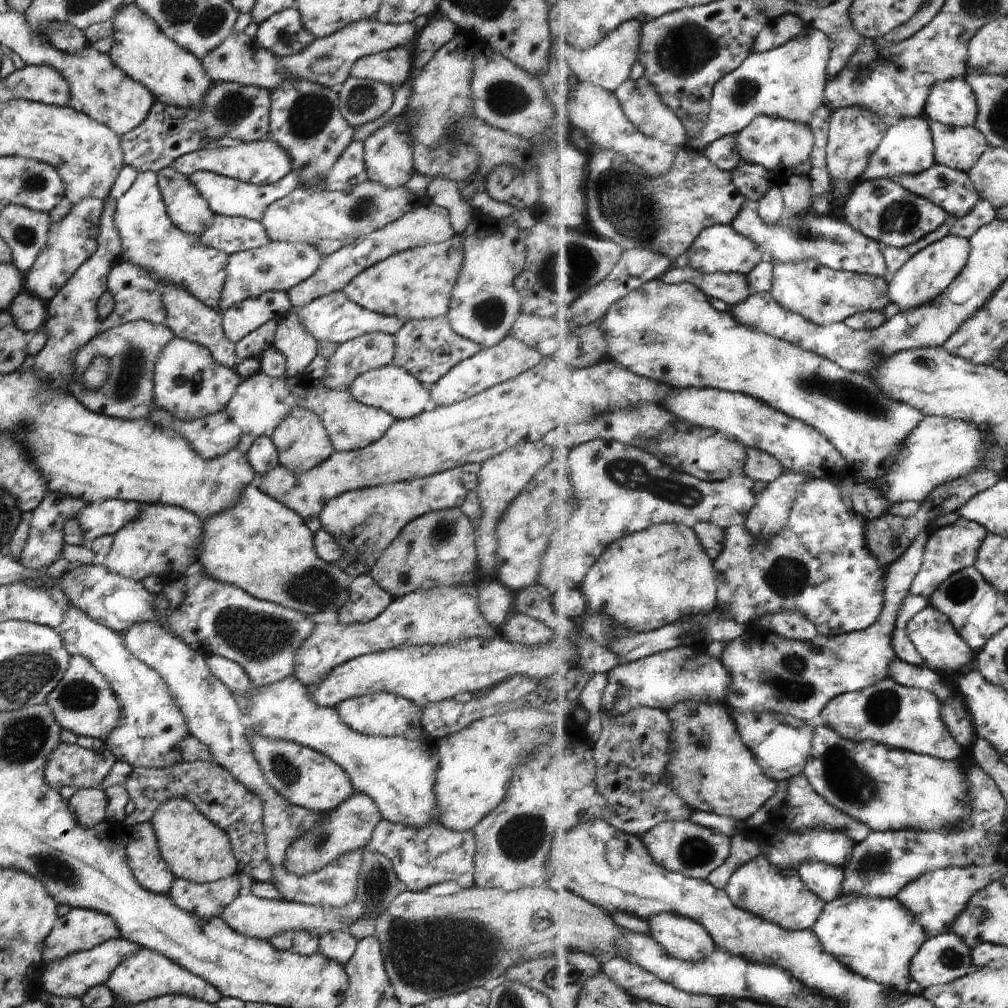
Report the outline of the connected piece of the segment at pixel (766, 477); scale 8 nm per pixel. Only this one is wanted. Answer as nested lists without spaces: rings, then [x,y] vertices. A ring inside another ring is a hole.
[[[750,448],[745,461],[744,473],[757,482],[769,484],[784,473],[782,462],[772,454],[758,448]]]

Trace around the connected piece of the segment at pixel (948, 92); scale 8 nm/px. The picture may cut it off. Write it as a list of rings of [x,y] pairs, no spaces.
[[[966,78],[946,80],[932,88],[925,116],[952,127],[972,127],[978,117],[976,92]]]

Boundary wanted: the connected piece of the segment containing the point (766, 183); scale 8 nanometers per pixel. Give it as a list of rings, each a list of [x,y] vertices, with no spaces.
[[[741,160],[737,168],[731,172],[735,186],[745,195],[745,198],[757,202],[774,182],[774,178],[770,176],[764,166],[745,160]]]

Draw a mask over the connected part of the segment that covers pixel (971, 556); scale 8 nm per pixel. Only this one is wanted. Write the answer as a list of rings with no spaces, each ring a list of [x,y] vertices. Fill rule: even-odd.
[[[961,517],[953,524],[943,525],[930,535],[924,548],[924,562],[920,574],[912,584],[912,593],[930,599],[936,594],[941,584],[956,572],[967,567],[973,567],[977,562],[979,550],[984,540],[988,538],[988,530],[975,521]]]

